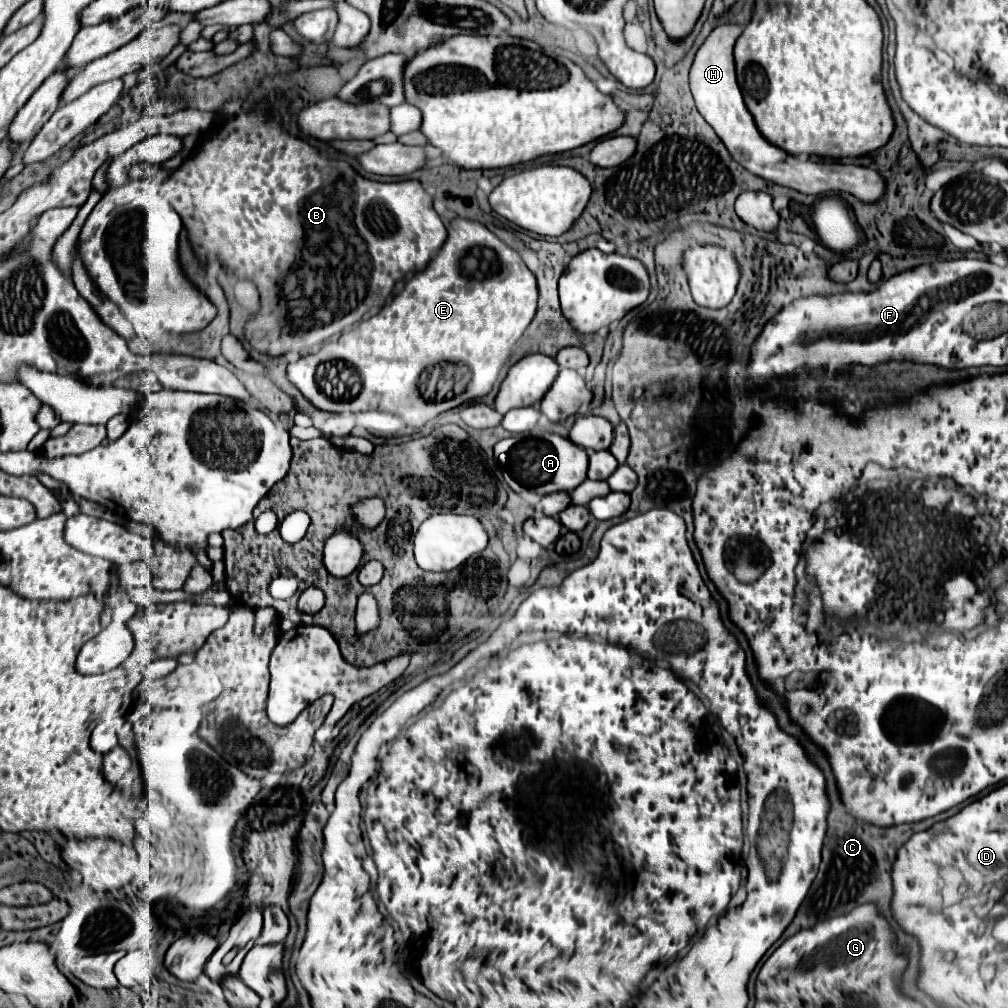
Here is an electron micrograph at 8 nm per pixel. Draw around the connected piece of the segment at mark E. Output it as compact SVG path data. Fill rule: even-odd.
M454 218L450 228L448 228L448 238L444 242L444 246L440 248L440 252L430 260L430 264L418 272L406 286L404 290L392 300L390 306L384 306L376 316L368 318L368 320L362 320L360 326L356 330L350 330L350 332L344 332L336 342L328 342L324 344L316 354L308 354L308 356L302 356L298 362L290 364L288 366L288 380L302 392L302 396L318 410L326 410L326 412L364 412L364 410L378 410L378 412L388 412L388 414L396 414L404 420L406 426L410 428L420 428L424 422L428 422L430 418L434 418L436 414L440 414L442 406L444 410L450 410L458 404L462 404L466 398L474 398L474 396L484 396L492 390L492 386L496 384L498 380L498 374L500 374L500 368L504 366L504 362L510 358L512 354L512 348L514 344L522 338L524 330L528 328L528 324L532 322L534 314L536 314L536 304L538 304L538 286L536 286L536 278L534 274L528 270L528 266L522 262L522 258L518 256L516 250L512 250L510 246L506 246L496 234L492 234L484 224L480 222L472 222L472 220L464 220L464 218ZM440 362L450 362L450 364L466 364L466 370L470 372L470 378L468 380L462 380L462 390L454 390L454 394L450 394L452 398L446 398L446 402L434 402L434 414L428 414L426 412L426 404L424 404L424 398L418 390L418 380L420 380L420 374L422 374L422 368L428 368L428 366L438 366Z

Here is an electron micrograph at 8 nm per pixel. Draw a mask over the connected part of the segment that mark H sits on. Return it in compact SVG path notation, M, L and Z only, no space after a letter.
M734 24L714 28L712 34L696 52L694 64L690 68L690 90L696 100L696 108L698 112L702 112L704 120L714 128L714 132L718 132L718 138L726 144L726 148L730 148L730 154L734 156L734 160L738 160L738 164L742 164L748 172L754 172L756 176L762 176L766 180L772 180L786 188L794 188L804 194L824 194L834 190L834 192L850 192L864 202L878 200L878 196L882 196L884 182L874 168L856 166L856 164L822 162L822 160L816 162L808 156L796 158L784 152L782 148L774 146L772 142L764 140L764 136L756 128L756 122L750 110L744 104L740 86L736 82L732 48L740 32L742 28Z

